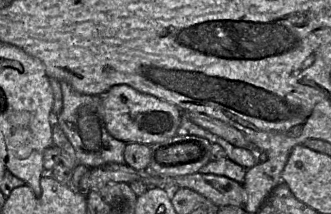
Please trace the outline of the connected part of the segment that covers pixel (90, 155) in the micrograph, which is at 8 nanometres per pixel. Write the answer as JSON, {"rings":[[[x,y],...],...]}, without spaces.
{"rings":[[[59,81],[63,96],[62,110],[56,117],[56,123],[62,129],[73,146],[79,164],[96,168],[109,163],[125,164],[124,149],[126,143],[110,135],[102,114],[101,96],[81,94],[66,81]]]}

